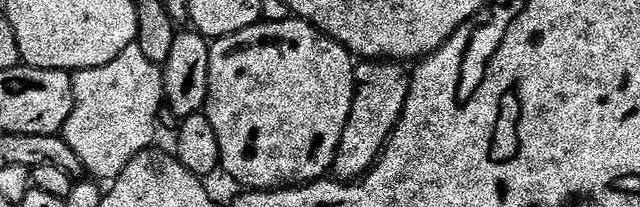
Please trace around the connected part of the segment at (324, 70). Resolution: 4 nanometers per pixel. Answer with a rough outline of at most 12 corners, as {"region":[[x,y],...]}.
{"region":[[295,16],[208,47],[203,108],[242,188],[323,179],[356,91]]}

